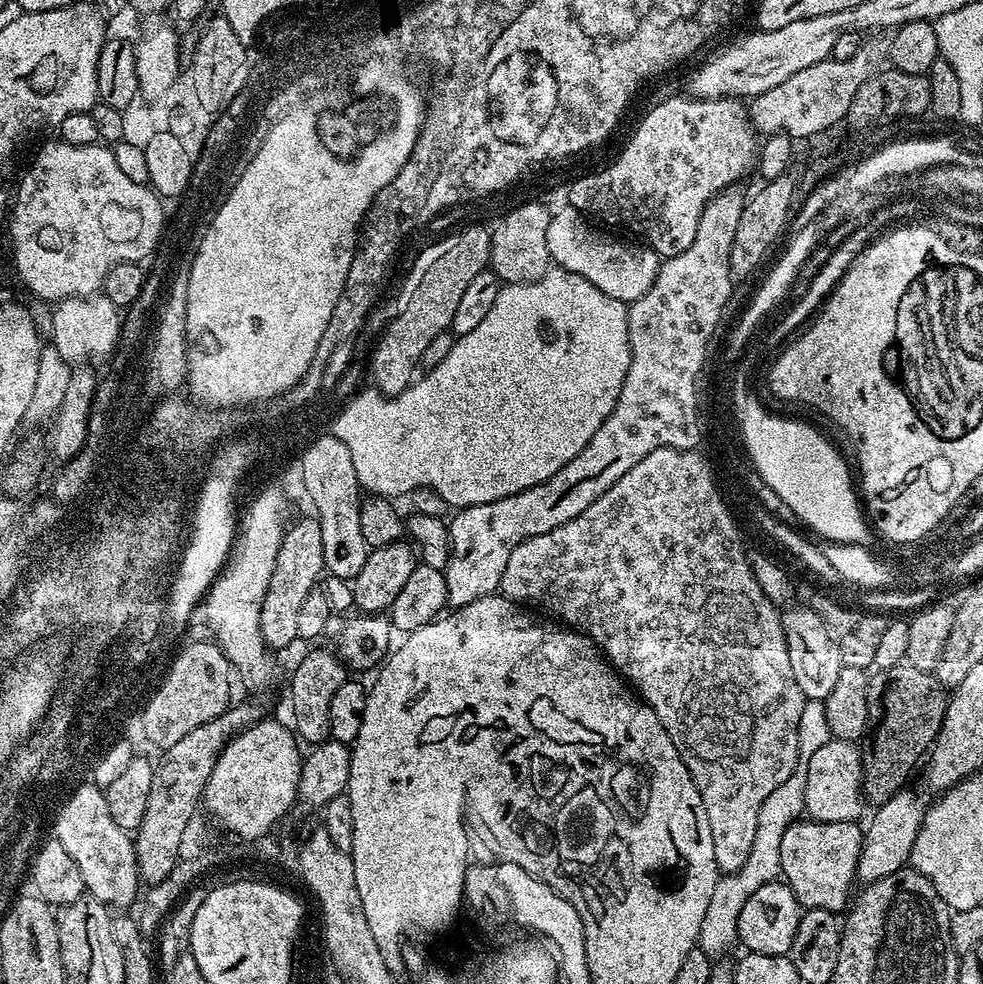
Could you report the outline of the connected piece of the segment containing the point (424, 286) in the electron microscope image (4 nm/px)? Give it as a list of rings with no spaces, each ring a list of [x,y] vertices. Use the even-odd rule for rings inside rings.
[[[461,227],[453,236],[421,250],[412,268],[416,281],[405,286],[400,296],[400,313],[389,322],[388,329],[381,334],[372,352],[375,391],[384,396],[396,396],[408,389],[421,367],[420,359],[426,346],[435,335],[451,329],[454,310],[458,310],[462,293],[474,277],[486,271],[490,258],[491,239],[479,228],[467,231]]]

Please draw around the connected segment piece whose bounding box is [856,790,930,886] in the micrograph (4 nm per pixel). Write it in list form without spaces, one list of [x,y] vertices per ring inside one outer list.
[[[901,790],[898,794],[894,794],[894,798],[879,805],[873,811],[876,813],[873,814],[868,828],[866,824],[863,829],[864,845],[856,867],[856,879],[861,885],[867,886],[878,882],[911,861],[914,838],[918,838],[918,830],[922,826],[924,813],[928,810],[930,800],[920,792],[908,791]]]

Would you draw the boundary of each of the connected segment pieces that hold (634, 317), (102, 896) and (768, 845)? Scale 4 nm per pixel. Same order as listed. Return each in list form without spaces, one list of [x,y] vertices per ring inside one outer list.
[[[736,186],[726,188],[704,207],[702,218],[698,218],[698,234],[694,234],[694,242],[690,242],[682,254],[667,257],[654,278],[654,286],[650,286],[642,298],[628,305],[628,341],[632,355],[630,370],[626,374],[626,382],[622,382],[622,394],[618,394],[614,410],[610,410],[606,422],[594,430],[594,438],[590,438],[584,449],[570,458],[570,462],[554,474],[554,478],[546,478],[546,482],[530,486],[513,496],[498,498],[498,502],[482,502],[478,506],[459,509],[451,517],[448,524],[448,564],[443,574],[448,602],[453,609],[493,595],[499,589],[500,575],[506,570],[506,562],[510,562],[510,554],[514,554],[519,544],[570,522],[570,518],[578,518],[578,514],[582,514],[582,510],[586,510],[586,506],[594,503],[599,496],[606,494],[606,490],[610,490],[610,486],[614,486],[626,470],[642,462],[646,444],[657,444],[659,448],[678,447],[678,416],[686,416],[686,420],[690,420],[688,424],[696,424],[694,430],[702,430],[696,411],[698,400],[670,400],[672,394],[674,398],[676,394],[682,394],[682,390],[672,392],[670,382],[698,382],[704,359],[708,356],[708,339],[715,334],[724,316],[724,307],[732,296],[734,277],[730,270],[730,246],[734,242],[734,233],[738,231],[738,218],[742,218],[746,199],[745,193],[740,193],[740,190]]]
[[[83,787],[76,798],[66,806],[64,814],[59,816],[60,823],[55,831],[58,840],[65,847],[70,858],[78,860],[78,868],[82,873],[85,891],[95,900],[105,906],[126,906],[132,903],[140,887],[141,878],[137,870],[137,856],[133,837],[122,830],[110,815],[110,808],[106,803],[104,791],[93,787]]]
[[[793,770],[781,784],[777,784],[775,790],[765,800],[759,801],[758,822],[754,830],[754,842],[750,846],[750,854],[746,854],[746,862],[742,862],[737,872],[721,875],[716,881],[714,894],[710,897],[710,902],[706,905],[706,914],[702,917],[698,946],[708,956],[724,958],[732,947],[737,947],[738,914],[742,914],[742,906],[746,906],[746,898],[750,898],[750,894],[754,894],[758,886],[766,886],[781,879],[782,834],[786,834],[788,827],[797,823],[805,815],[805,798],[806,771]]]

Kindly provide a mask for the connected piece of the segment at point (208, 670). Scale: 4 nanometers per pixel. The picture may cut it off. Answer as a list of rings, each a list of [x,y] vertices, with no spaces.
[[[200,640],[197,644],[181,647],[176,660],[171,661],[163,673],[160,689],[147,697],[147,729],[143,735],[152,738],[156,750],[163,750],[174,746],[174,742],[179,742],[185,734],[190,734],[194,726],[218,718],[230,707],[232,676],[234,680],[234,669],[219,644]]]

